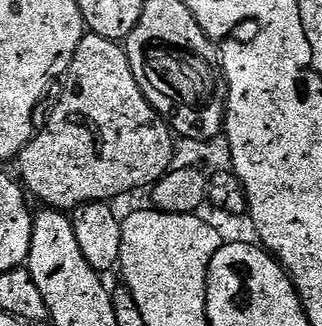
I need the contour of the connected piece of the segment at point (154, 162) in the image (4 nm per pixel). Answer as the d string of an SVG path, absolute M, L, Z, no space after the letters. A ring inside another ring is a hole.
M85 34L84 40L72 54L59 91L60 104L49 113L44 128L41 131L39 128L33 134L18 156L19 182L29 196L37 195L44 202L41 204L71 213L83 203L113 201L127 191L136 191L139 187L151 188L173 166L173 132L138 89L128 64L128 54L117 40Z

